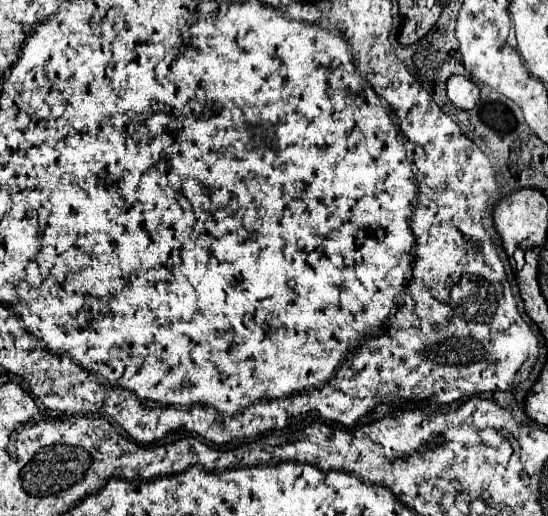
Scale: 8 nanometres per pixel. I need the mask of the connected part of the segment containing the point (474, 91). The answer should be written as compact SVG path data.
M453 75L447 81L447 97L459 109L473 109L479 101L479 87L463 75Z

